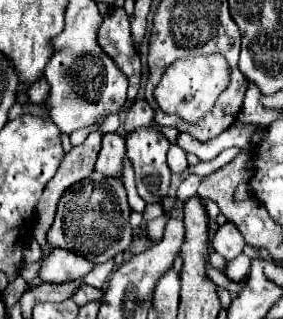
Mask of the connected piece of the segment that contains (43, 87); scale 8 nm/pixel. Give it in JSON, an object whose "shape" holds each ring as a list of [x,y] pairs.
{"shape":[[[45,78],[41,82],[35,82],[33,90],[29,90],[29,98],[33,104],[43,104],[47,100],[47,96],[49,96],[49,84]]]}

